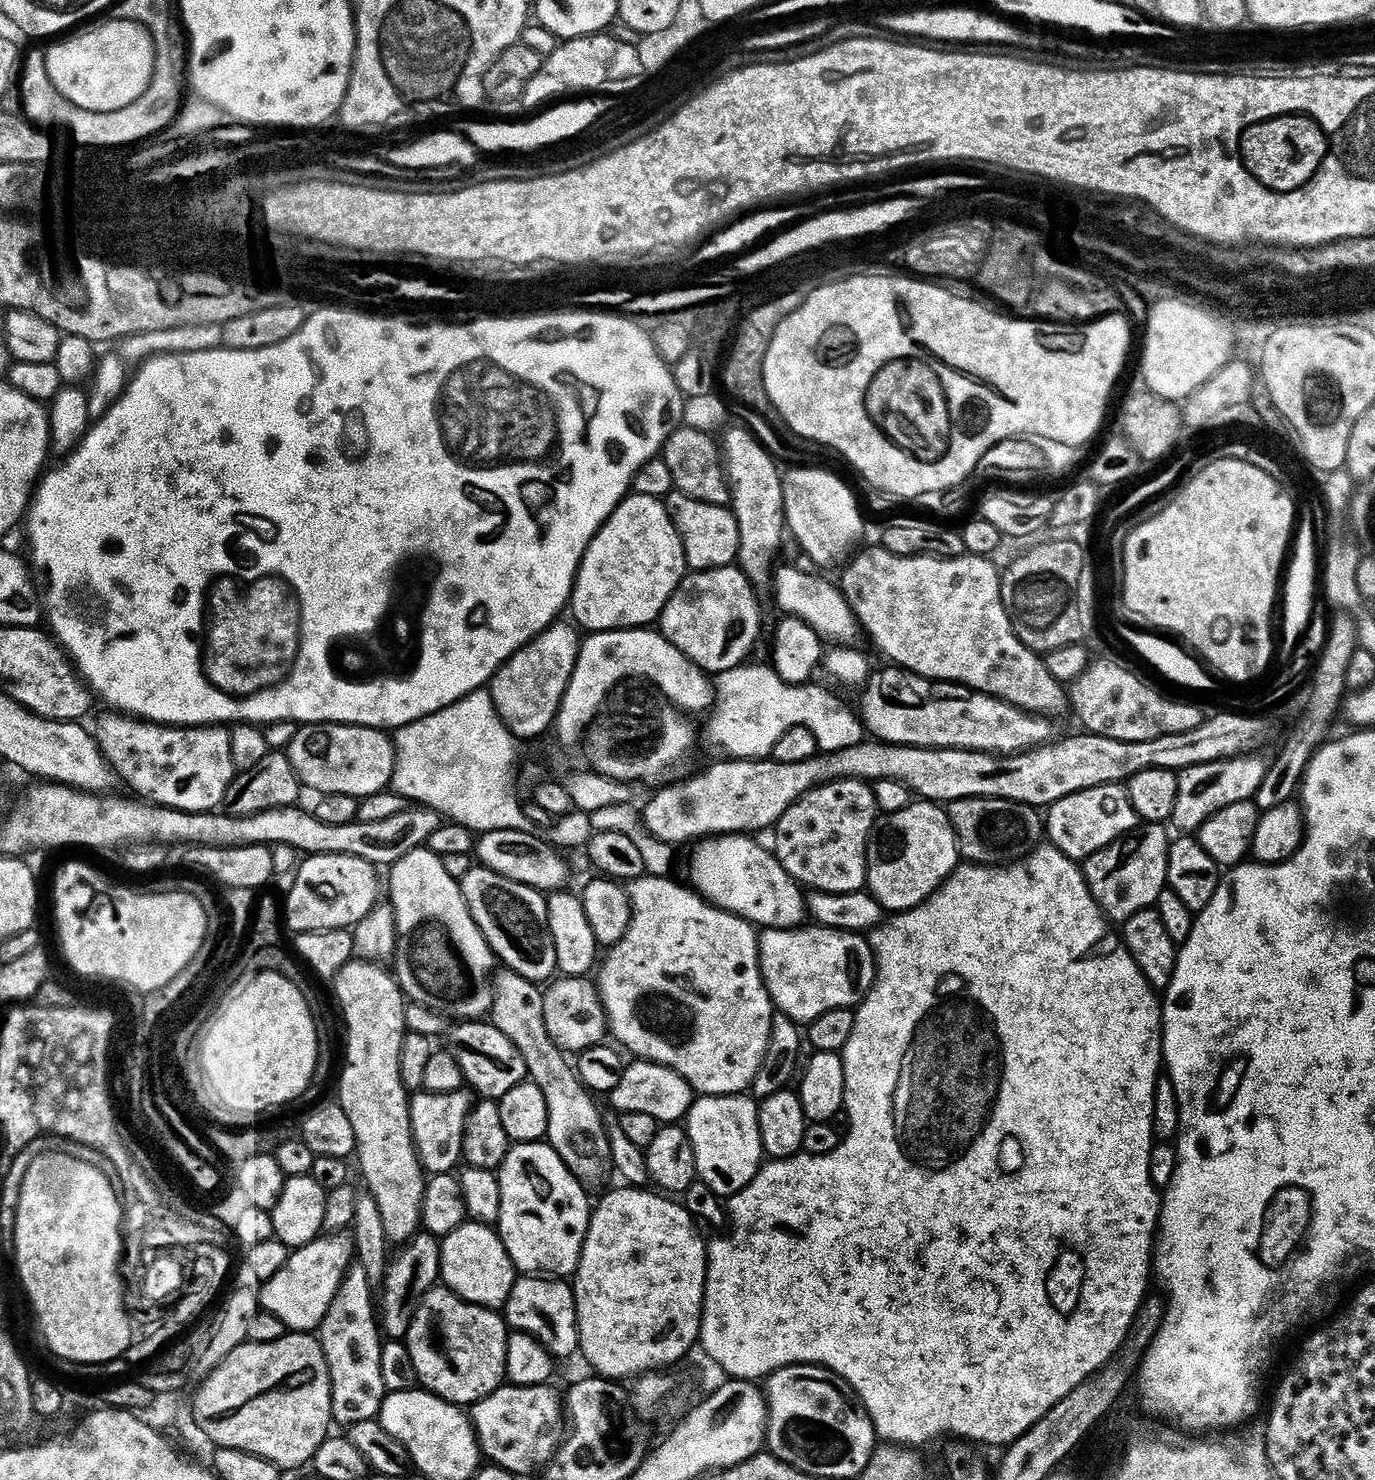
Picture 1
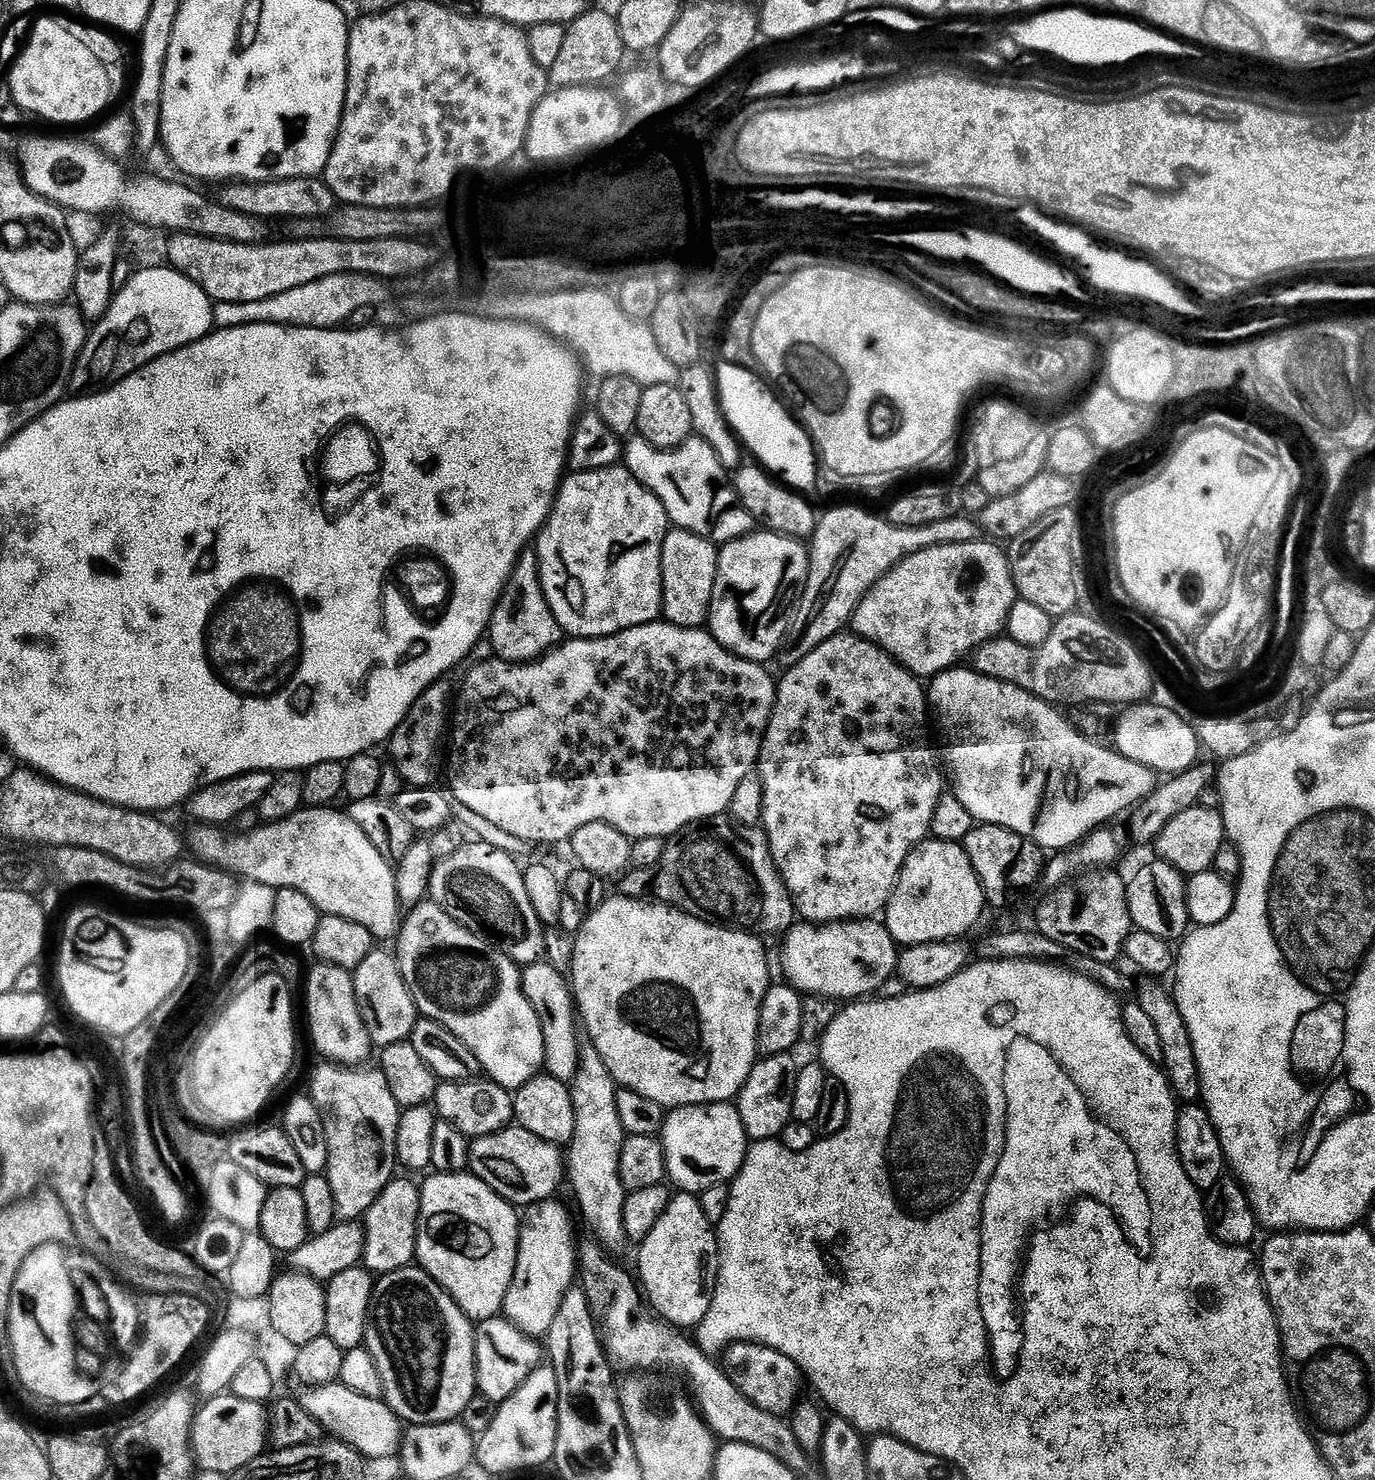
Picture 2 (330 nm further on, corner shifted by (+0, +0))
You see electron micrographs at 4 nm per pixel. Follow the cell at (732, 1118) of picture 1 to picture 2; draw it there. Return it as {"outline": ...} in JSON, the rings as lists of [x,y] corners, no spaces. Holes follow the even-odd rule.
{"outline":[[[735,1103],[688,1104],[684,1108],[673,1108],[665,1115],[662,1133],[664,1157],[666,1158],[667,1179],[677,1184],[680,1192],[699,1194],[715,1184],[728,1184],[736,1179],[744,1166],[744,1155],[748,1152],[750,1141],[748,1132],[740,1117],[740,1109]]]}

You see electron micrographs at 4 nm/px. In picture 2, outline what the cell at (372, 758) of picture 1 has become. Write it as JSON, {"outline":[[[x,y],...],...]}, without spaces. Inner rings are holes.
{"outline":[[[444,682],[431,684],[425,692],[416,699],[416,705],[408,712],[408,717],[396,727],[392,733],[390,747],[392,760],[400,771],[403,782],[410,788],[431,788],[436,781],[436,751],[440,748],[440,735],[445,735],[449,727],[450,696]]]}

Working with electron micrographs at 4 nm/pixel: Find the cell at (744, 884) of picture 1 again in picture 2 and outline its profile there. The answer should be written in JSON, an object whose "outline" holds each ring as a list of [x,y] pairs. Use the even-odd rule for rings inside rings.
{"outline":[[[876,918],[846,920],[823,926],[797,922],[788,929],[783,940],[787,983],[801,994],[833,1002],[856,1002],[859,996],[875,997],[879,993],[876,991],[896,976],[896,964],[901,954],[895,938]]]}

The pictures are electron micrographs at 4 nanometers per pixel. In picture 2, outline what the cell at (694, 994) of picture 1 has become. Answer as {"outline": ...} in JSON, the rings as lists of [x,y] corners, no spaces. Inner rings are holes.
{"outline":[[[609,895],[602,906],[591,909],[584,917],[584,924],[574,936],[572,959],[570,961],[570,987],[582,1021],[583,1031],[590,1039],[591,1047],[598,1050],[602,1062],[610,1070],[620,1088],[629,1088],[642,1098],[650,1098],[650,1102],[658,1102],[665,1109],[684,1108],[688,1104],[723,1104],[739,1097],[744,1088],[746,1078],[750,1078],[752,1067],[758,1059],[756,1039],[758,1038],[758,1018],[762,1010],[762,1002],[770,987],[768,980],[768,952],[764,949],[765,941],[761,937],[747,931],[737,930],[732,926],[721,926],[719,923],[707,924],[699,915],[691,916],[671,908],[669,904],[635,900],[632,896]]]}

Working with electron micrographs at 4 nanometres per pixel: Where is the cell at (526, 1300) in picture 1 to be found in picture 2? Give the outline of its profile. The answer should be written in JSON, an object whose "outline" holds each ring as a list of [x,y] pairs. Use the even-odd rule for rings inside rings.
{"outline":[[[503,1315],[491,1316],[476,1324],[476,1386],[481,1397],[493,1400],[499,1406],[514,1390],[530,1378],[535,1368],[541,1367],[542,1348],[533,1337],[514,1326]]]}

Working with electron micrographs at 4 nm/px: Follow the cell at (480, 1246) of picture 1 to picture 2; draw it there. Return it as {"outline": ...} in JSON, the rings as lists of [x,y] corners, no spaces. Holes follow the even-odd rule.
{"outline":[[[467,1171],[462,1172],[436,1172],[428,1181],[423,1181],[420,1190],[420,1225],[416,1231],[416,1260],[419,1267],[424,1268],[430,1274],[430,1278],[434,1278],[441,1284],[450,1294],[450,1298],[454,1298],[454,1302],[458,1302],[458,1306],[465,1314],[467,1314],[473,1322],[489,1320],[491,1316],[501,1315],[504,1307],[504,1299],[506,1298],[506,1290],[510,1290],[510,1282],[516,1273],[516,1263],[518,1262],[518,1244],[520,1242],[520,1226],[521,1217],[518,1215],[517,1209],[513,1205],[507,1204],[503,1198],[494,1190],[490,1190],[490,1186],[486,1186],[486,1182],[482,1182],[478,1177],[469,1174]]]}

